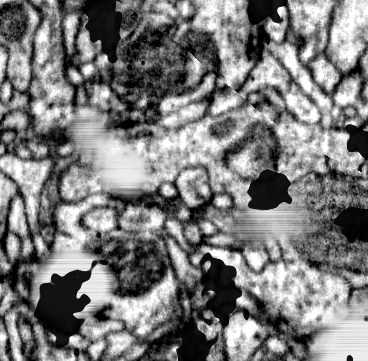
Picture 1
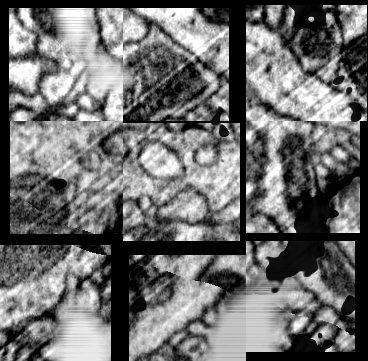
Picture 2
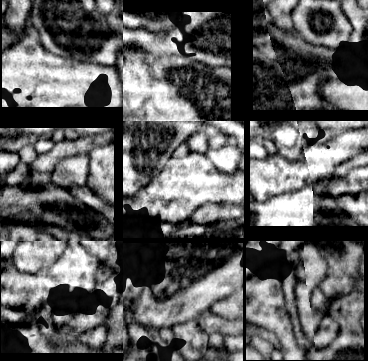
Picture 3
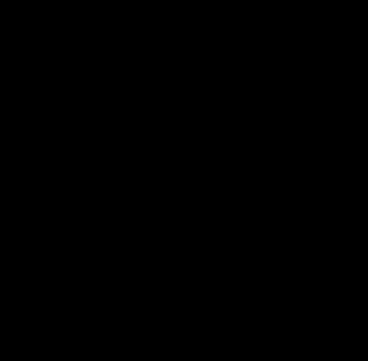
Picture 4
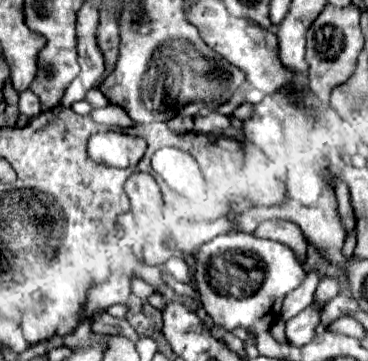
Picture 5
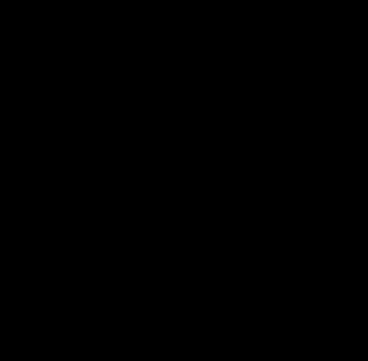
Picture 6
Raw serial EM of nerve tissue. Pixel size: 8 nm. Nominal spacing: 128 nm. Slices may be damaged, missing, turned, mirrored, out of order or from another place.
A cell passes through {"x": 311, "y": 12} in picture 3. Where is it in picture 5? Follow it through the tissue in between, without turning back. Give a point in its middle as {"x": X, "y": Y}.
{"x": 333, "y": 43}

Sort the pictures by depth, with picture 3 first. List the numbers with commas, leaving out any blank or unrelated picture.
3, 2, 5, 1

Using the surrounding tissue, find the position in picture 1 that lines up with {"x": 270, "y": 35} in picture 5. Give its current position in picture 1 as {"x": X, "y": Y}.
{"x": 72, "y": 23}

